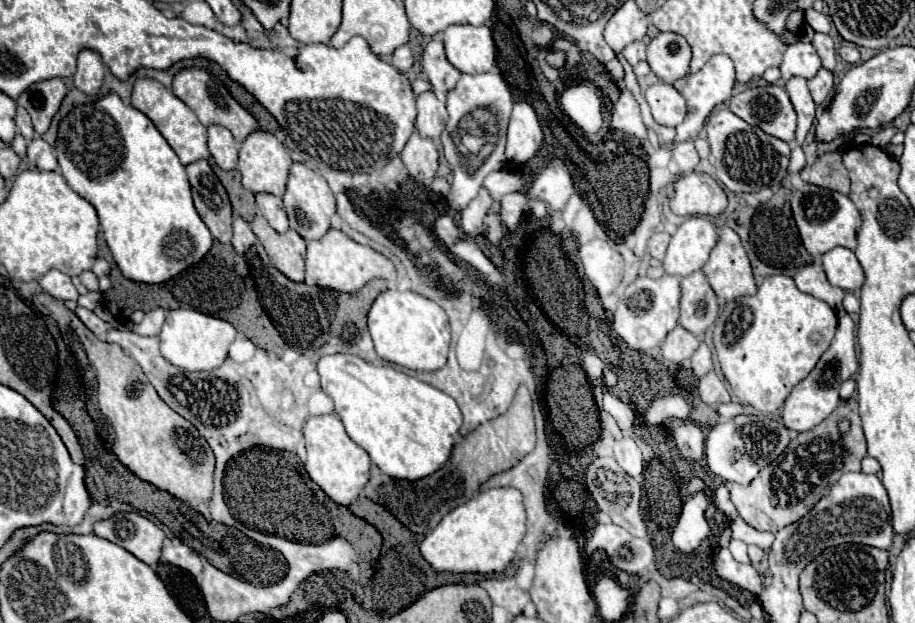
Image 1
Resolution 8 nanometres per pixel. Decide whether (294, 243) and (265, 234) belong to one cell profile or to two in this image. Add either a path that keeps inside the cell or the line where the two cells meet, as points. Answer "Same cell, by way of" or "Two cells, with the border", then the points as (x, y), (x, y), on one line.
Same cell, by way of (295, 240), (285, 239)

